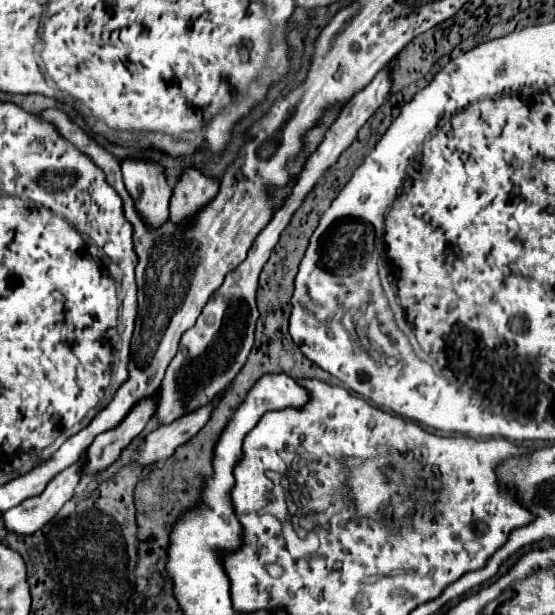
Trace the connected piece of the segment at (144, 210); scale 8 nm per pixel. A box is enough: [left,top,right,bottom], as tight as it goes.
[121,160,171,228]

